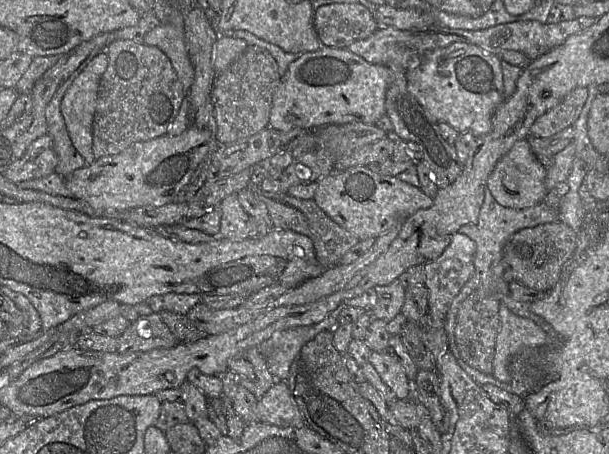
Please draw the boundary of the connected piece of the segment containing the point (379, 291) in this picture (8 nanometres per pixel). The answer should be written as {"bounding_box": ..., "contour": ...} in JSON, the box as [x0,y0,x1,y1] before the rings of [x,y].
{"bounding_box":[371,280,406,322],"contour":[[[399,280],[385,286],[376,286],[373,289],[377,295],[377,303],[371,311],[373,319],[389,322],[397,314],[401,314],[406,288],[401,285]]]}

